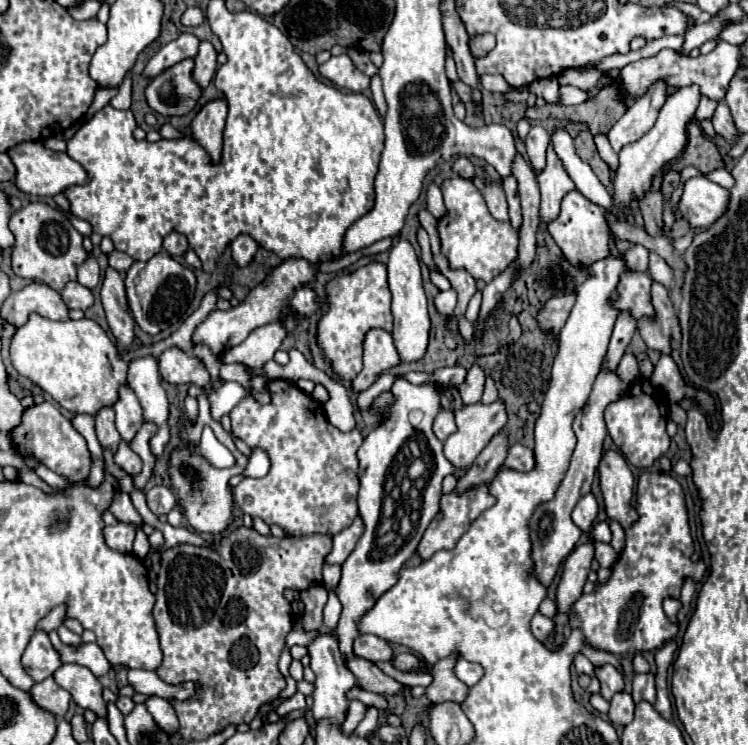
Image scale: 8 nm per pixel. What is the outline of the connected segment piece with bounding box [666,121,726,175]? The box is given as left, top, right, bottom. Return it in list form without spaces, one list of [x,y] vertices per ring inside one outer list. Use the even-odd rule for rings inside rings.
[[[696,121],[688,123],[686,133],[688,133],[688,145],[686,145],[684,153],[676,161],[672,161],[666,167],[666,171],[680,171],[686,165],[692,165],[692,167],[700,169],[702,175],[708,175],[714,169],[726,167],[716,145],[710,139],[704,137],[704,131],[700,129],[700,125]]]

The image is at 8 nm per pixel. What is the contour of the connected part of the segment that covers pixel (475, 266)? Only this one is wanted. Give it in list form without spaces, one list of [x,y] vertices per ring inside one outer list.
[[[450,177],[450,179],[446,179],[446,181],[442,183],[442,191],[444,191],[444,201],[446,201],[446,215],[438,221],[438,235],[440,235],[440,245],[442,245],[440,251],[446,255],[446,259],[448,259],[448,263],[450,263],[452,269],[466,269],[474,279],[484,279],[486,283],[492,281],[496,275],[500,275],[500,273],[514,261],[514,257],[516,257],[516,253],[518,253],[518,233],[510,227],[508,221],[496,221],[496,219],[488,213],[488,207],[484,205],[482,195],[480,195],[480,191],[474,187],[472,181],[466,181],[466,179],[462,179],[462,177]]]

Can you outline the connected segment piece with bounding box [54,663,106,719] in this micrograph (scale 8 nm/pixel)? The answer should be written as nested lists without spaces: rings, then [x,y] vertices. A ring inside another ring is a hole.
[[[62,665],[56,673],[54,673],[56,683],[66,689],[74,703],[82,709],[90,709],[92,713],[96,713],[98,719],[106,719],[106,703],[102,699],[102,683],[98,681],[98,677],[92,675],[90,669],[82,667],[82,665]]]

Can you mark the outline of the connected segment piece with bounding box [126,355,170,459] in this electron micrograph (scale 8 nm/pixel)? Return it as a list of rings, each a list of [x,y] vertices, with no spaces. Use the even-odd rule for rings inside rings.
[[[152,355],[132,359],[128,363],[128,377],[130,389],[140,399],[144,409],[144,423],[154,423],[156,431],[150,437],[152,455],[158,459],[168,441],[170,441],[170,427],[168,427],[168,397],[162,387],[162,379],[158,373],[158,359]]]

